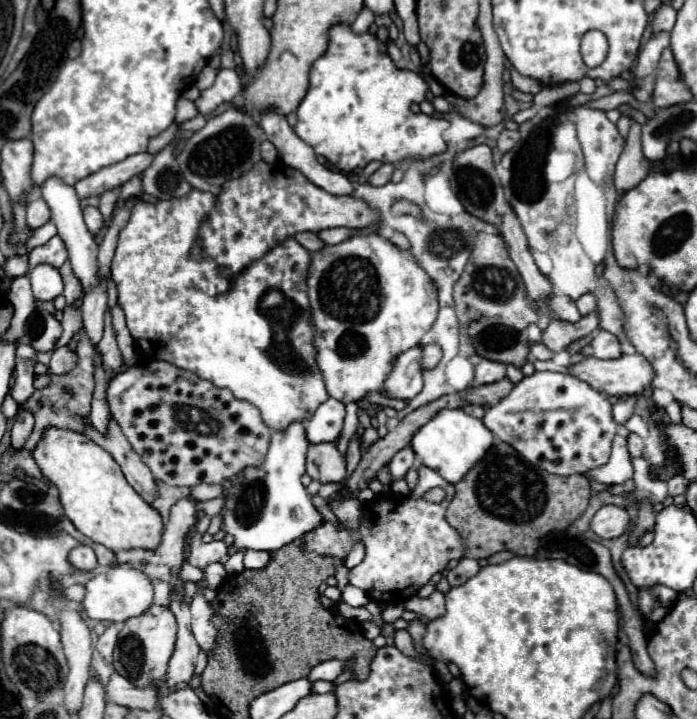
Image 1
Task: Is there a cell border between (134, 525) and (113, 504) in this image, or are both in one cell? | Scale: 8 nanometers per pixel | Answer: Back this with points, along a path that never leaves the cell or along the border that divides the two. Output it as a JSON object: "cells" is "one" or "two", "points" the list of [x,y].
{"cells":"one","points":[[128,513]]}

